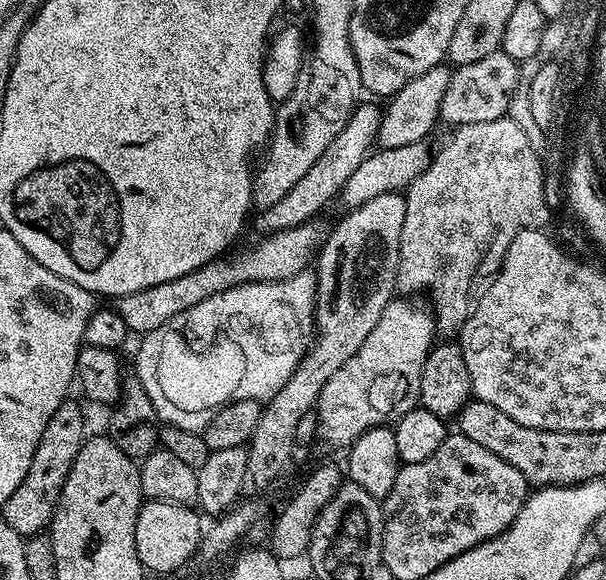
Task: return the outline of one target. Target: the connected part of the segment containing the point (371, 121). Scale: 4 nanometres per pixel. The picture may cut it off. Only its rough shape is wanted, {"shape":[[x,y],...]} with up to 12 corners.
{"shape":[[360,101],[313,168],[258,215],[266,236],[310,222],[376,145]]}

